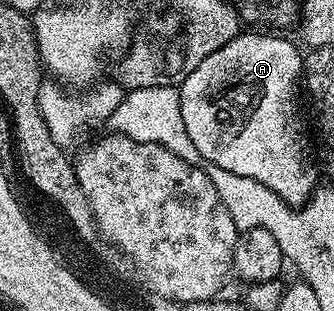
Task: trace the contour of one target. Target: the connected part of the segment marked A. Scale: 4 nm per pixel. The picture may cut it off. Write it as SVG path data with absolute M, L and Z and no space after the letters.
M243 31L232 41L225 43L225 47L213 51L213 55L209 55L209 59L203 60L197 67L197 71L193 71L193 75L189 75L183 80L182 85L178 86L181 95L181 119L185 119L185 131L189 131L189 139L193 139L193 147L197 147L197 151L203 156L204 162L208 165L225 167L225 171L233 171L233 175L257 179L257 183L265 183L265 187L269 187L269 191L273 191L286 205L296 207L304 205L317 188L317 182L315 182L317 165L316 162L314 165L307 158L307 141L303 138L303 121L299 118L299 89L301 93L301 74L304 69L304 54L302 52L299 54L298 47L286 41L285 38L270 37L267 33Z

